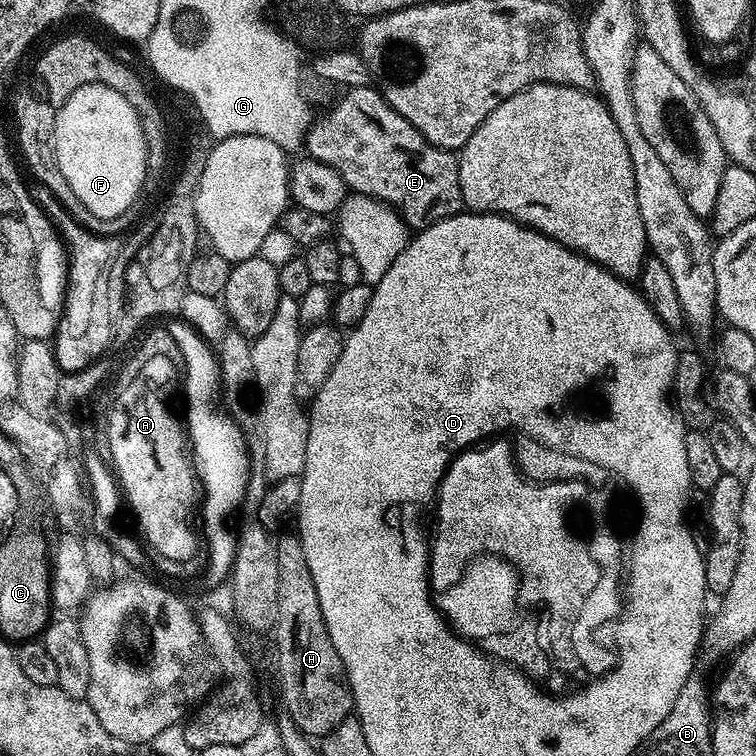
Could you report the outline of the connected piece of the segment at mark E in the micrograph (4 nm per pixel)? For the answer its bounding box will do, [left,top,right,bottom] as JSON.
[306,87,464,230]

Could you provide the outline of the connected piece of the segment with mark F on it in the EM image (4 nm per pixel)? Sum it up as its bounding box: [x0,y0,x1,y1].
[54,84,148,220]

